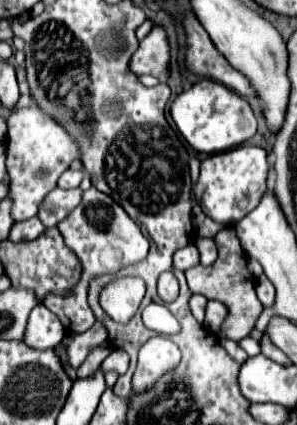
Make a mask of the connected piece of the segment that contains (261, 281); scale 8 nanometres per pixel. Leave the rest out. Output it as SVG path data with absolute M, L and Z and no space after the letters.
M260 275L258 281L256 281L256 293L262 301L264 307L270 307L274 303L274 287L270 283L270 279L266 275Z

